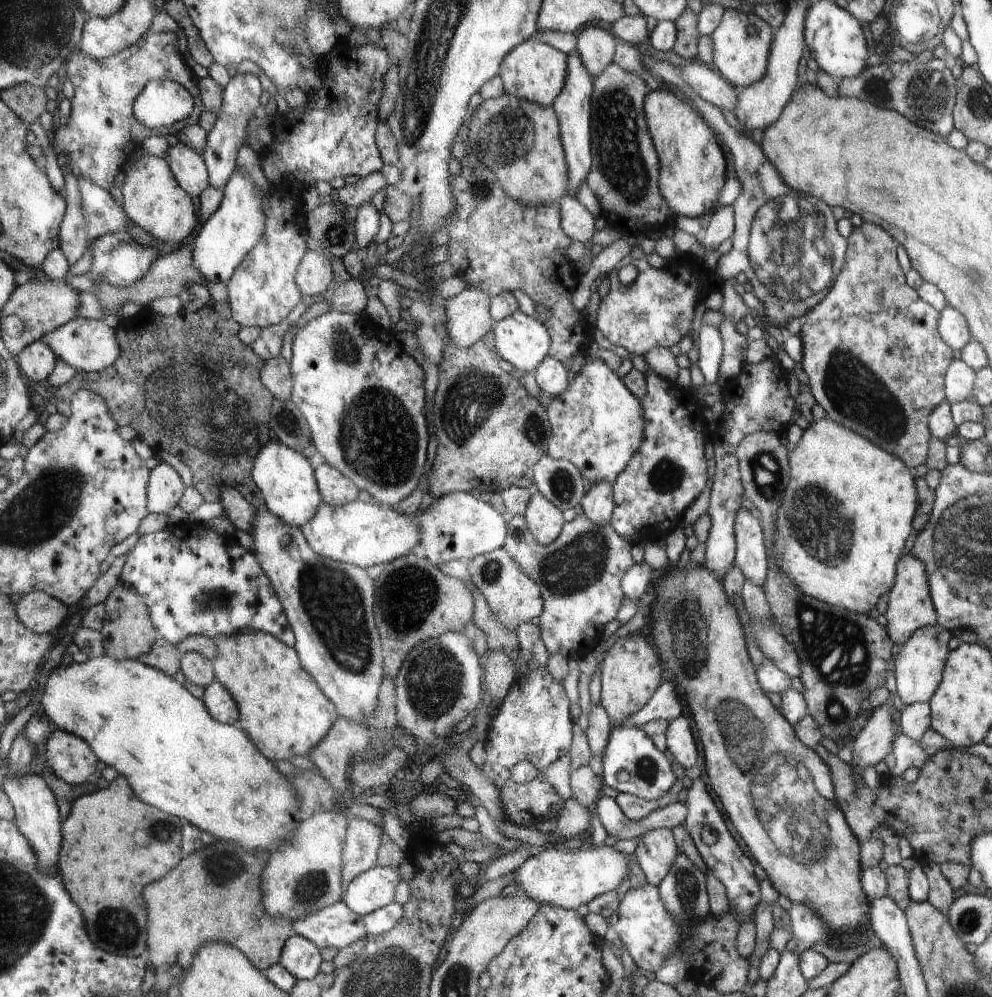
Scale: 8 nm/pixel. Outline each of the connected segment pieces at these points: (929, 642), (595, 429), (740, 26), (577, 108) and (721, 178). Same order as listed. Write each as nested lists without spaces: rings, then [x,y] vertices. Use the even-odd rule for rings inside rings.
[[[939,625],[924,626],[912,634],[907,642],[901,646],[894,662],[894,679],[892,688],[902,699],[904,704],[929,703],[936,690],[942,684],[943,671],[946,669],[948,657],[948,640],[954,638],[948,630]]]
[[[602,359],[587,360],[586,364],[580,368],[576,378],[572,380],[572,385],[568,386],[567,391],[549,400],[547,414],[552,426],[548,455],[554,459],[570,462],[581,472],[587,486],[602,482],[613,486],[619,475],[627,469],[643,442],[642,403],[627,390],[622,378],[612,371]]]
[[[726,9],[720,22],[720,25],[710,36],[714,45],[714,62],[712,67],[734,88],[744,89],[748,86],[760,83],[768,74],[766,66],[769,66],[769,58],[772,54],[772,45],[774,45],[774,30],[769,24],[766,24],[762,18],[754,16],[746,16],[744,9]]]
[[[577,50],[567,56],[569,59],[568,78],[565,82],[563,92],[556,98],[553,110],[559,120],[559,132],[562,136],[563,150],[566,152],[568,164],[568,197],[576,198],[576,190],[580,188],[582,180],[586,178],[591,170],[590,149],[590,96],[592,93],[592,76],[588,75],[582,59],[579,58]]]
[[[654,90],[648,94],[643,110],[648,131],[652,130],[651,138],[656,138],[655,150],[660,150],[660,190],[664,190],[664,198],[668,198],[667,206],[672,206],[677,216],[708,218],[708,214],[714,214],[721,206],[721,195],[727,187],[727,179],[733,174],[729,150],[719,146],[720,136],[711,130],[708,123],[703,122],[704,118],[700,118],[696,109],[668,90]]]

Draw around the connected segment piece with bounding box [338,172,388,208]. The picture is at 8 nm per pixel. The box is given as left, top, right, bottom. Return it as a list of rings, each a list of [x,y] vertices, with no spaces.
[[[379,173],[370,174],[366,179],[351,180],[344,188],[338,189],[338,196],[346,206],[358,208],[360,204],[371,202],[375,193],[384,191],[388,184],[385,177]]]

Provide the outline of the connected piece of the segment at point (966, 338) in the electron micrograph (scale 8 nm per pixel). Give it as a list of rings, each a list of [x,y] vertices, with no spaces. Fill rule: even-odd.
[[[946,305],[939,312],[938,330],[940,337],[951,350],[963,350],[971,339],[971,334],[967,326],[967,320],[964,316]]]

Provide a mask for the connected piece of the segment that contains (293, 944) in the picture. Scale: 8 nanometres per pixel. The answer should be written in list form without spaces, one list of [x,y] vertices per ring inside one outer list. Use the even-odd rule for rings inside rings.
[[[293,934],[283,947],[279,964],[297,980],[313,980],[322,962],[320,949],[310,940]]]

